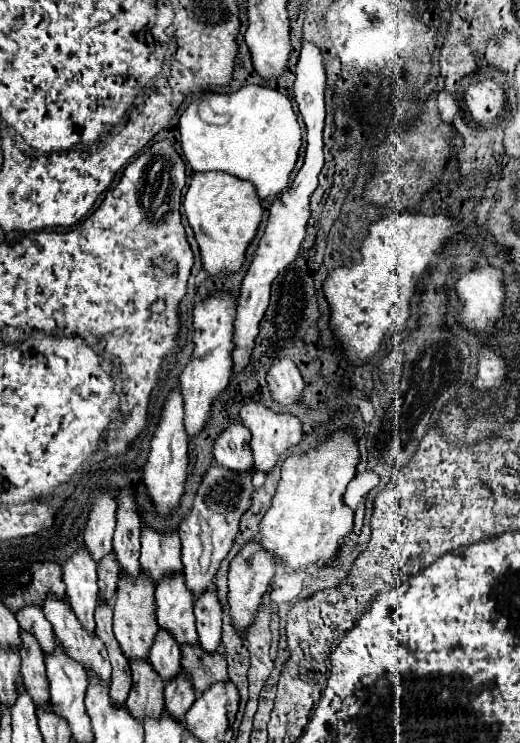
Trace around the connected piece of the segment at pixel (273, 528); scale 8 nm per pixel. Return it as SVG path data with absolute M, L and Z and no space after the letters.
M336 431L324 445L302 457L288 457L282 463L282 479L272 507L260 523L258 543L292 571L302 571L312 565L320 565L322 569L332 567L344 547L342 539L354 527L354 511L344 503L344 493L356 475L356 465L358 449L354 437L342 431Z

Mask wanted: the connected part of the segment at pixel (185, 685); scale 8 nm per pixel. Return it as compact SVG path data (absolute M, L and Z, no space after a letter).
M178 673L178 677L172 679L166 685L164 697L166 697L164 699L164 711L166 711L166 715L170 715L172 719L176 719L180 723L184 721L186 711L196 701L196 695L192 691L192 685L190 685L190 681L182 673Z

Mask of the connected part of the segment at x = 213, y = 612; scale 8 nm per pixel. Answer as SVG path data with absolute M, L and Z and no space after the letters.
M216 587L202 593L196 599L194 615L196 615L200 647L206 653L216 653L220 647L220 633L222 633L222 607L216 597Z

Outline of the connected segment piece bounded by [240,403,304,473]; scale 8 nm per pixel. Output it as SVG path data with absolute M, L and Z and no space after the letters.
M248 403L240 409L240 419L242 425L252 433L252 453L254 453L254 461L256 461L256 471L268 473L274 469L274 465L278 463L278 457L282 457L288 449L296 447L302 441L302 423L290 415L290 413L274 413L272 409L266 409L258 403Z

